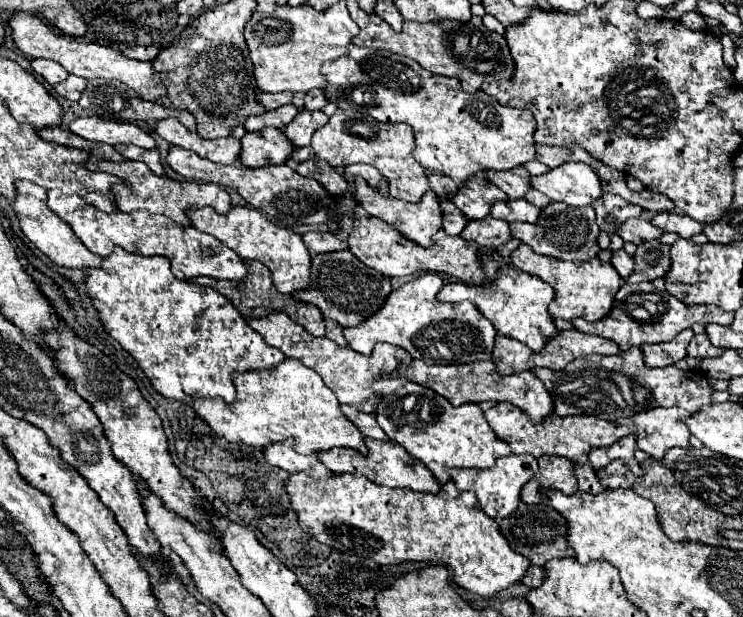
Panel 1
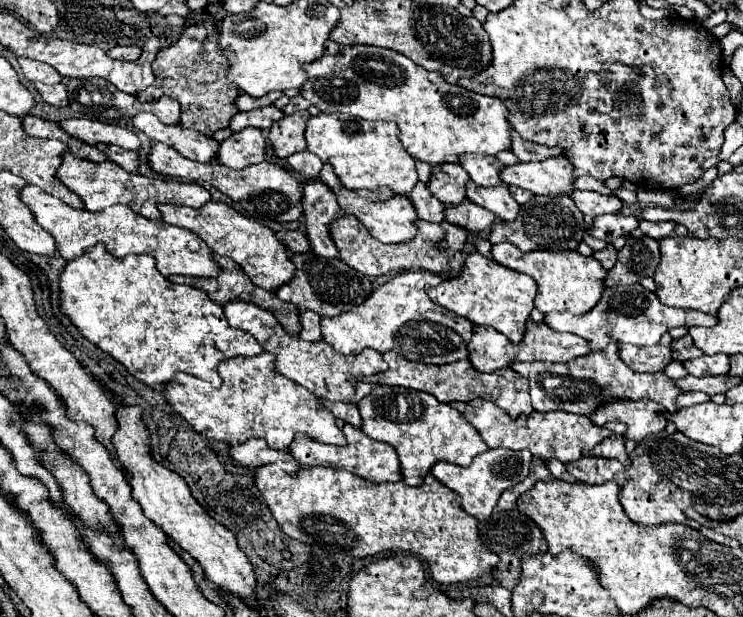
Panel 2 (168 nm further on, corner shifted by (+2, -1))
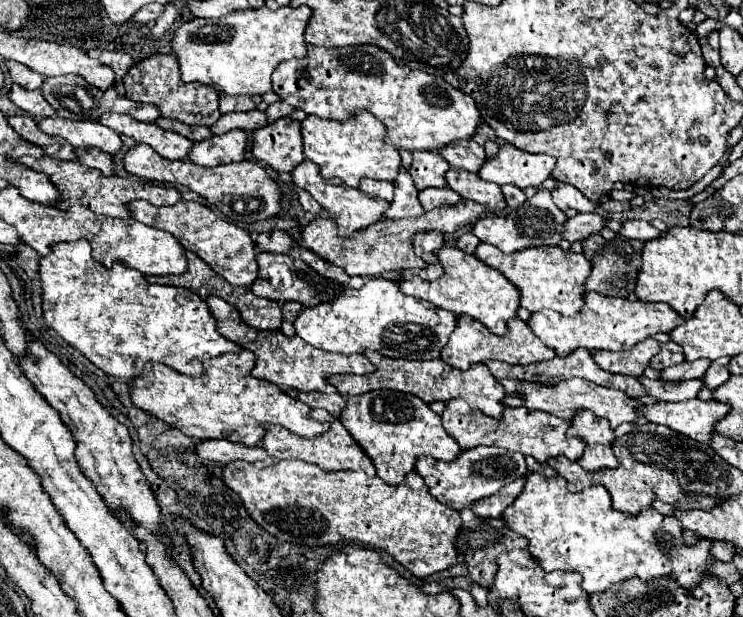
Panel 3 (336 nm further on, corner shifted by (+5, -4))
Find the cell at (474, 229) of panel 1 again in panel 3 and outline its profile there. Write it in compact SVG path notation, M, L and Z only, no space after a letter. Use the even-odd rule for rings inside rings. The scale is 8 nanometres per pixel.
M428 188L428 190L418 192L418 200L424 210L434 210L440 206L456 204L460 200L460 196L450 188Z

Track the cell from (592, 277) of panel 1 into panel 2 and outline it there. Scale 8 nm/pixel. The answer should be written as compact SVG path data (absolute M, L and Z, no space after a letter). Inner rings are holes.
M499 243L493 245L491 255L497 263L519 271L519 273L527 273L537 281L537 299L535 299L535 307L543 313L551 313L551 311L569 311L573 315L583 315L587 311L591 311L591 307L595 307L595 303L599 303L601 293L603 293L603 279L605 279L605 269L603 265L595 259L595 257L585 257L577 251L531 251L531 253L523 253L519 249L515 249L511 243Z

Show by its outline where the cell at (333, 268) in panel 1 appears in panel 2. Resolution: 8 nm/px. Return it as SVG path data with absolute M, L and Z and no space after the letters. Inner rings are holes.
M301 253L301 255L291 255L291 261L297 265L295 279L279 287L277 295L283 301L293 303L297 309L311 309L321 317L335 317L345 311L351 311L353 307L363 303L363 299L367 299L367 295L371 295L371 291L375 289L369 277L359 275L359 271L343 263L339 257L319 259L319 255Z

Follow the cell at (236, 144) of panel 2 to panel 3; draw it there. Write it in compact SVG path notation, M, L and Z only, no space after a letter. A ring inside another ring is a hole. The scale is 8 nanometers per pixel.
M240 130L226 132L222 136L210 136L196 142L190 150L188 160L198 166L220 166L230 162L242 162L246 148L246 134Z

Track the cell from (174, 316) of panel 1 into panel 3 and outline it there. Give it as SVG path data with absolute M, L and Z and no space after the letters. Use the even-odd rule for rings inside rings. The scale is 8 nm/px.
M78 240L70 244L58 242L56 246L52 246L52 252L40 258L38 274L42 282L42 310L46 324L56 334L60 334L66 344L76 348L94 366L110 376L132 380L142 374L146 362L162 362L186 376L200 376L204 372L204 360L226 352L240 352L238 344L218 334L216 320L212 318L208 304L194 291L170 285L150 284L140 271L126 268L122 264L104 268L92 258L88 240Z

